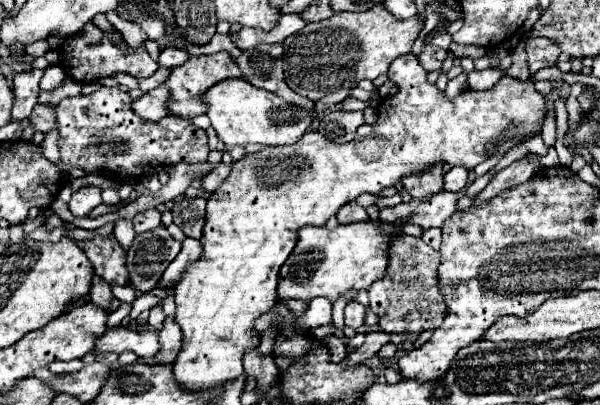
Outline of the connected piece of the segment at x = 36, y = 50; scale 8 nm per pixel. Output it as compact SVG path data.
M37 40L35 44L27 44L25 50L27 50L27 54L30 56L37 58L47 54L51 50L51 46L49 46L47 40Z

